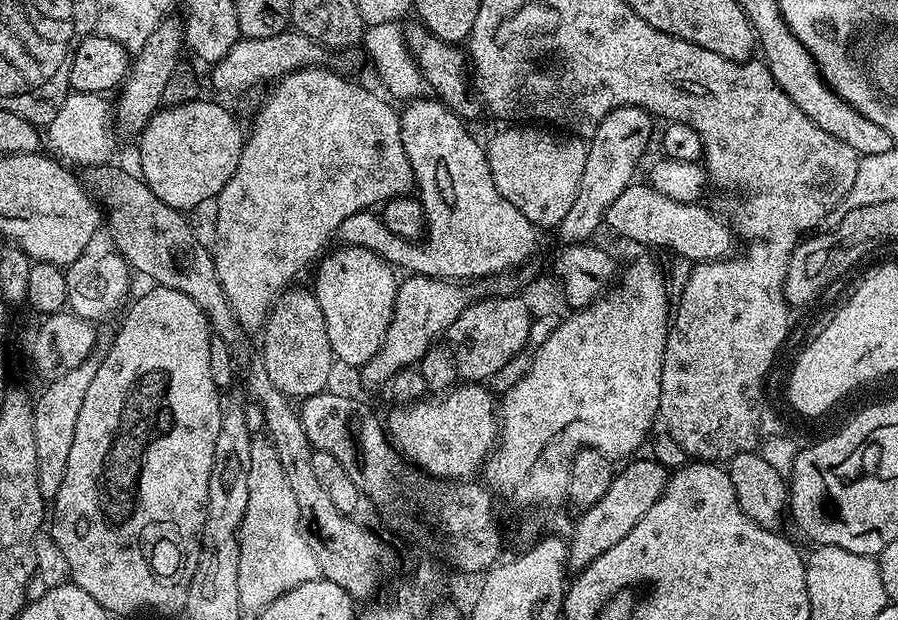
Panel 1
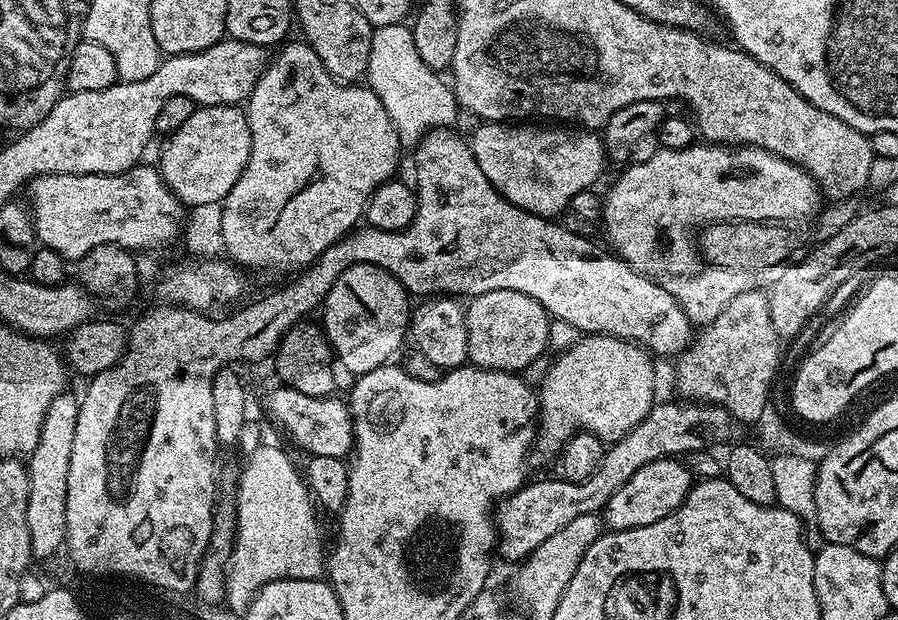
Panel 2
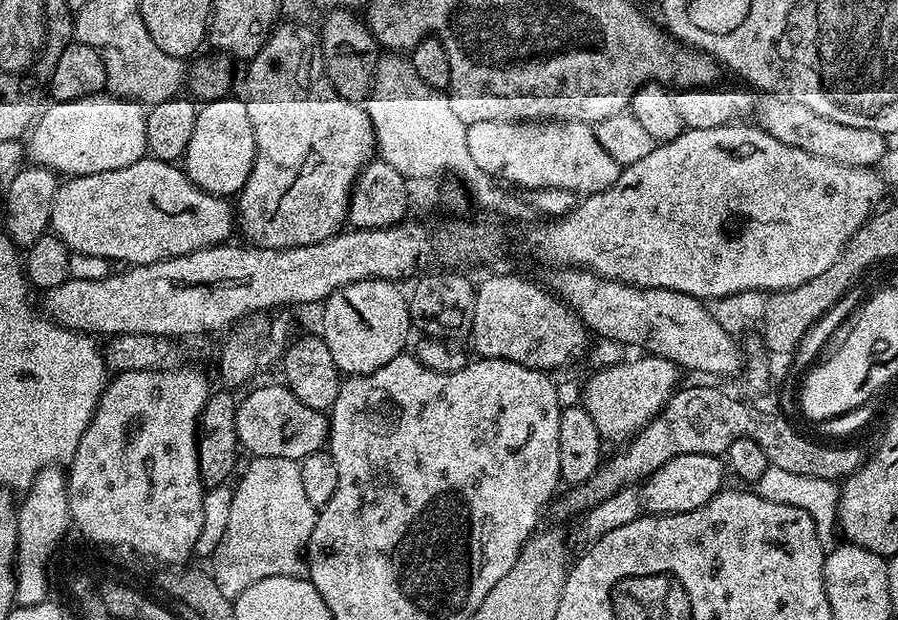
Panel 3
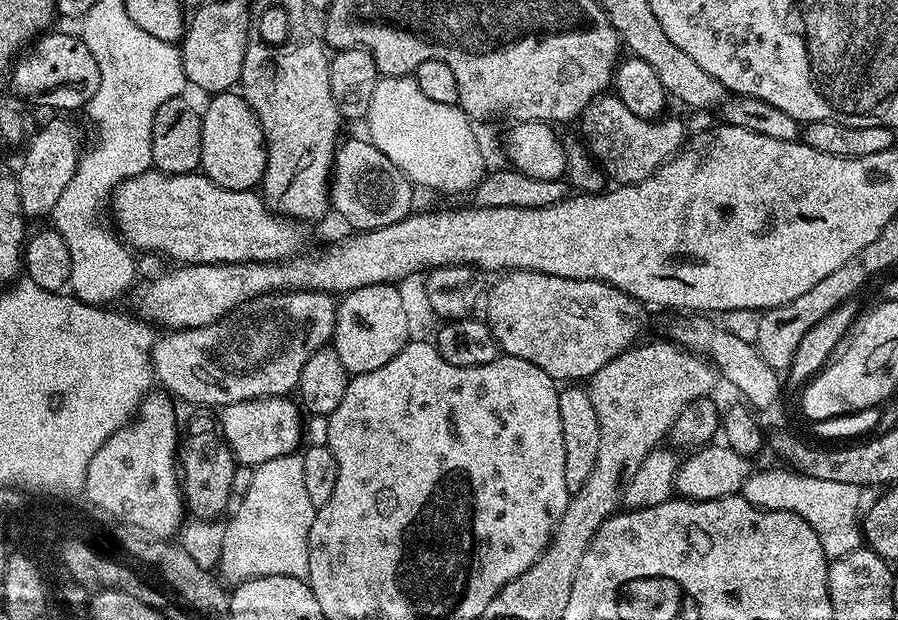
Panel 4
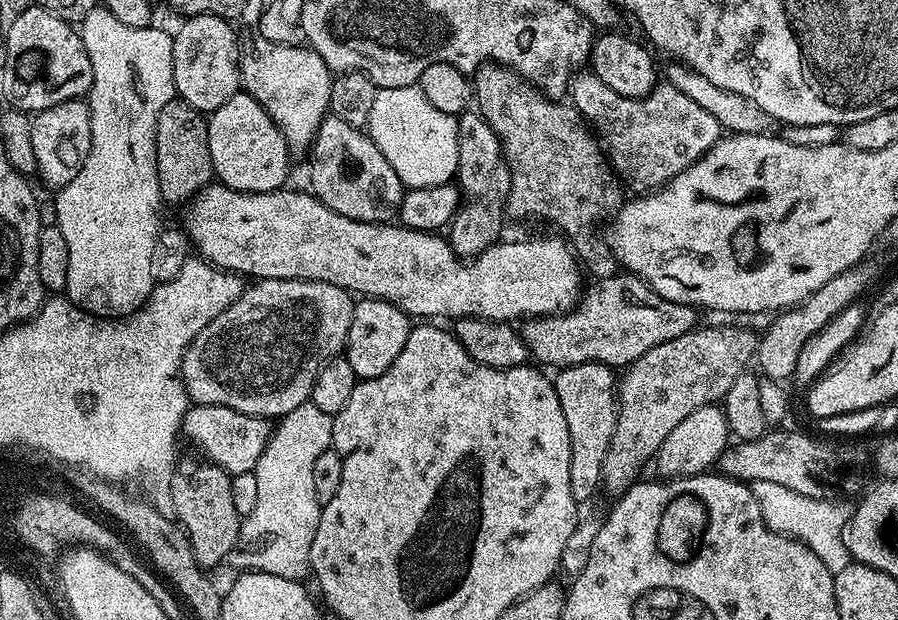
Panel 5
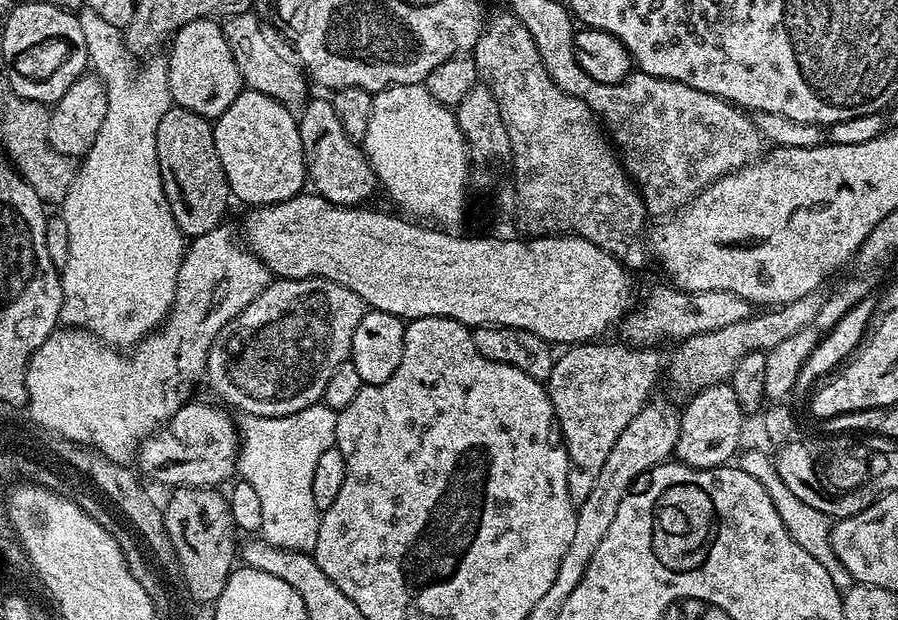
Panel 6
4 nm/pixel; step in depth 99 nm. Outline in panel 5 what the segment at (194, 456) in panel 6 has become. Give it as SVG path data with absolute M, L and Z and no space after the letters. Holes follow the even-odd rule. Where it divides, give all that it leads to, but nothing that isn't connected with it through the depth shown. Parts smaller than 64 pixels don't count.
M193 403L182 425L183 439L201 448L203 459L225 468L231 477L256 471L256 463L266 450L269 435L270 424L265 417L247 416L230 406L217 404Z

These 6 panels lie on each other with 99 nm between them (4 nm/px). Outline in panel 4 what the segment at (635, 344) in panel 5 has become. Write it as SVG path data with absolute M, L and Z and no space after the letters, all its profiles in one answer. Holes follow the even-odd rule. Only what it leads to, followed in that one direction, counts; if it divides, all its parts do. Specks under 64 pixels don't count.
M523 270L505 271L497 280L486 292L486 323L501 353L534 362L552 380L587 381L606 362L618 358L641 339L645 309L640 301L602 280L558 278Z

